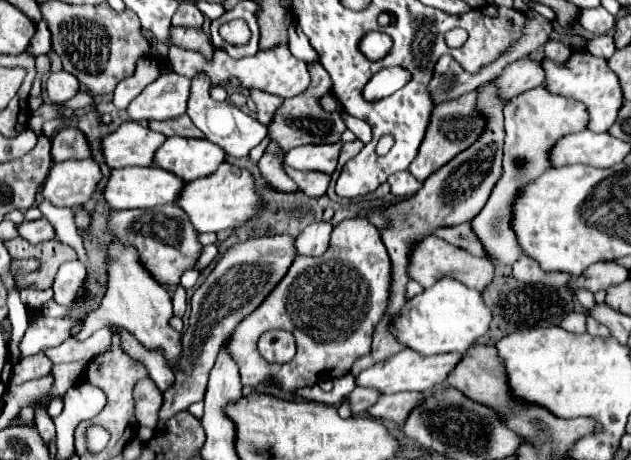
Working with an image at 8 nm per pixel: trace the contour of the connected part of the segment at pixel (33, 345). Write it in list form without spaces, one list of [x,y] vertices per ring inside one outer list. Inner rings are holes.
[[[46,316],[36,320],[34,324],[28,326],[20,342],[22,356],[34,356],[50,346],[60,346],[66,338],[70,338],[70,332],[78,322],[80,320],[74,318],[46,318]]]

